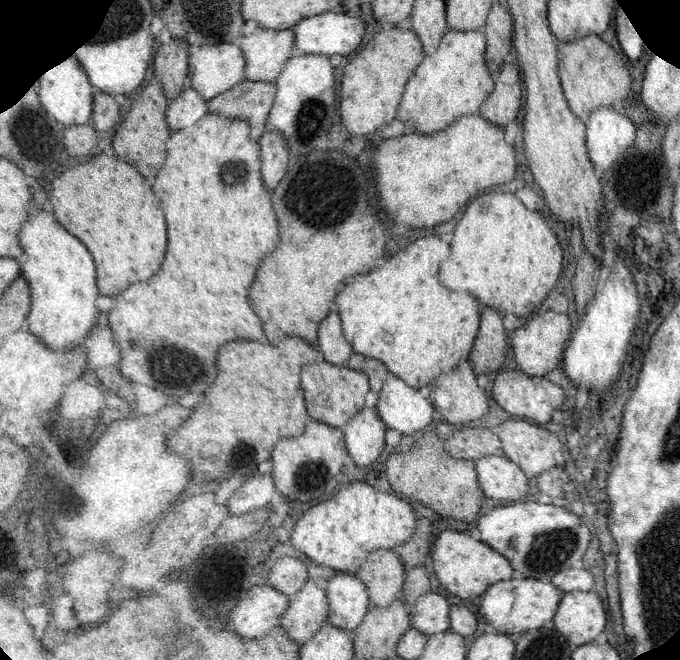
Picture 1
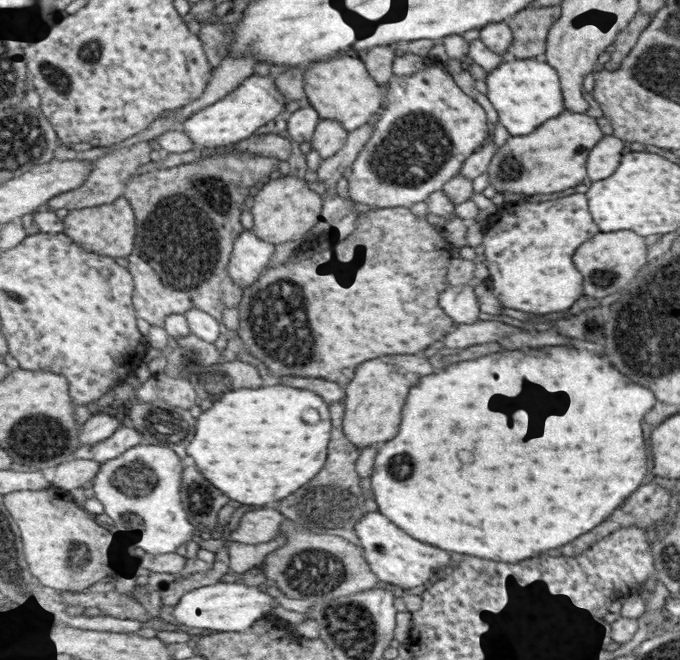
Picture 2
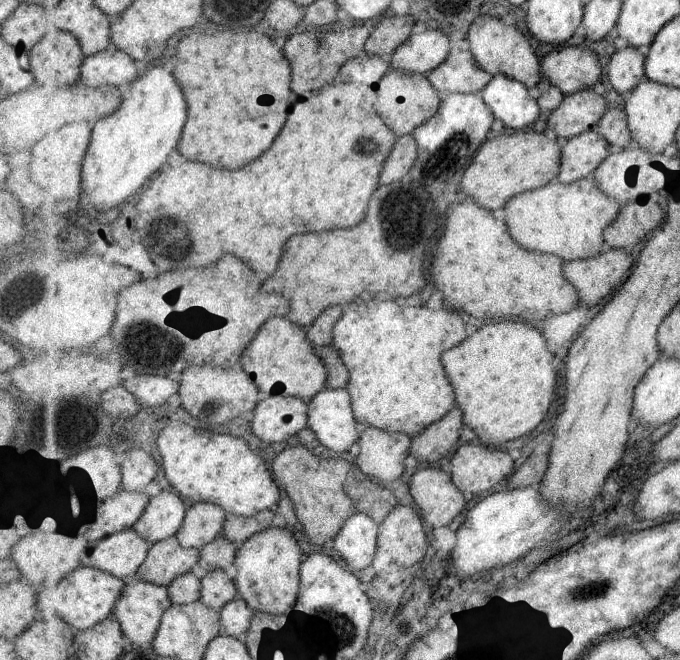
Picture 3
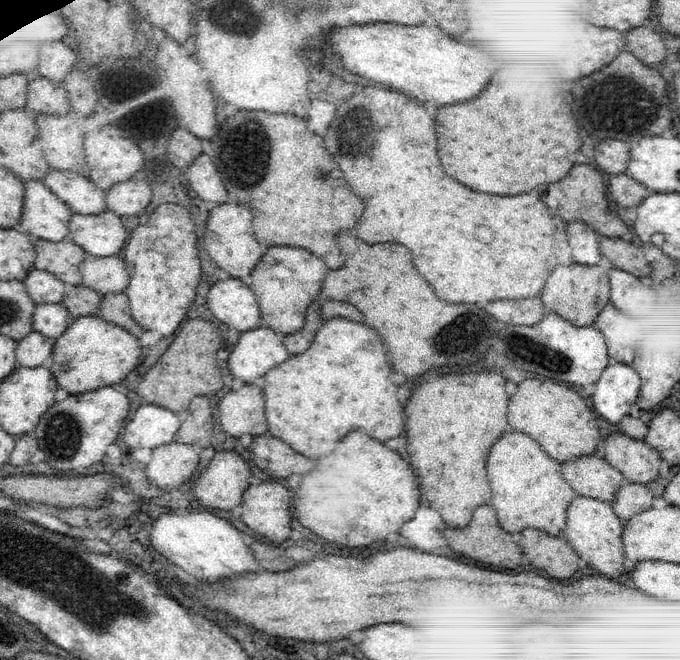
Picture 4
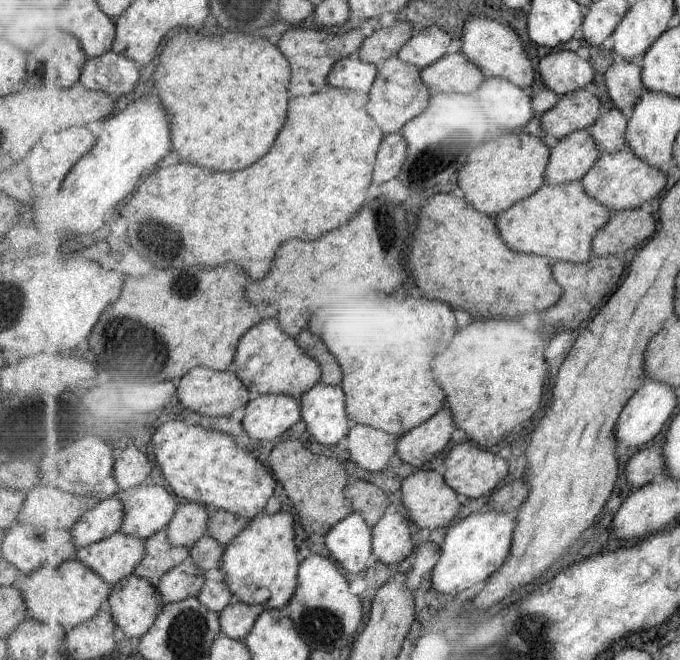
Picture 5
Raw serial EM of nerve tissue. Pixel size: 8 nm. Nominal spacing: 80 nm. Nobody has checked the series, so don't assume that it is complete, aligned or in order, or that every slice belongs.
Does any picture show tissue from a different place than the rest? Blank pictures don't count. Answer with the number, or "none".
2

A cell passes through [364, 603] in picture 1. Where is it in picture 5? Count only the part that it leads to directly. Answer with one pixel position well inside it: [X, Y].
[150, 508]

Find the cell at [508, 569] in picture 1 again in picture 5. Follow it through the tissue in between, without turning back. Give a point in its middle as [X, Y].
[261, 566]

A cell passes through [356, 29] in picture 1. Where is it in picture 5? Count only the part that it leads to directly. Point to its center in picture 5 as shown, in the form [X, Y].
[508, 105]

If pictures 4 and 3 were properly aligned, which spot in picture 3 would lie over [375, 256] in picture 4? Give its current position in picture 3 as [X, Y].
[286, 268]

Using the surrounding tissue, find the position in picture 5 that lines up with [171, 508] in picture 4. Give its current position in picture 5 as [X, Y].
[436, 556]

